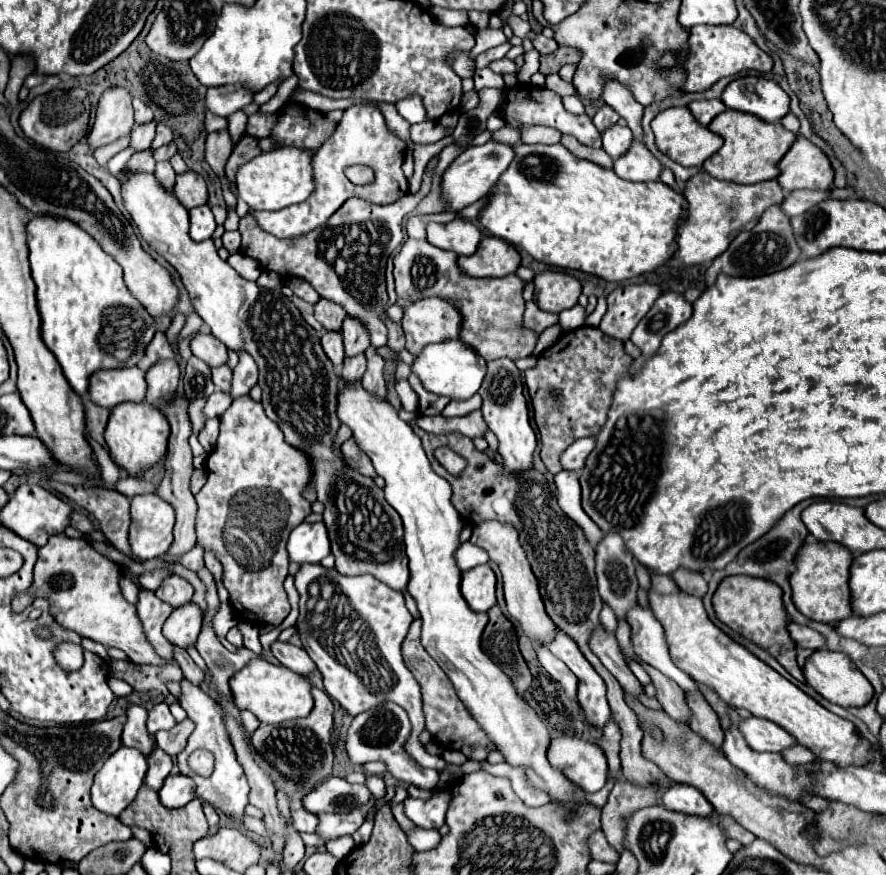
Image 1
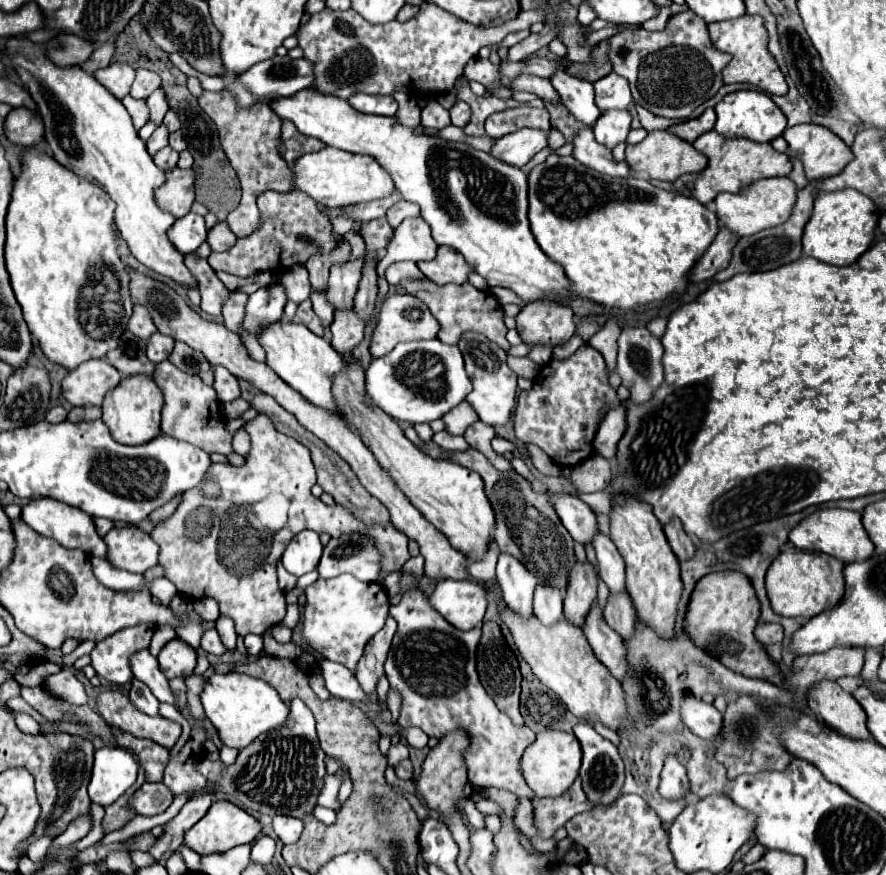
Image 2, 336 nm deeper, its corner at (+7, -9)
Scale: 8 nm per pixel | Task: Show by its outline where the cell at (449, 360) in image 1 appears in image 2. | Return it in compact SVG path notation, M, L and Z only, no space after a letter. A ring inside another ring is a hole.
M431 341L399 343L385 357L373 359L365 371L365 403L387 413L395 421L431 423L457 407L473 389L463 367L463 357L457 345Z

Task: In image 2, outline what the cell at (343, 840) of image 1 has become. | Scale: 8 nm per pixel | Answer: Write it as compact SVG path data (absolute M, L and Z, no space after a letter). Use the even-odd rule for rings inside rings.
M291 701L291 713L283 727L277 727L239 751L237 761L231 767L223 767L221 761L201 761L197 771L215 783L215 789L235 797L245 809L267 815L291 815L301 819L317 805L321 781L325 777L325 753L319 749L315 733L315 717L311 709L301 701Z

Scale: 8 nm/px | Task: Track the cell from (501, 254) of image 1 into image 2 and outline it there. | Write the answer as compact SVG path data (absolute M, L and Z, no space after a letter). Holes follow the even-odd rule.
M439 247L437 257L431 261L419 261L419 269L427 279L431 279L437 285L447 285L447 283L465 283L467 275L471 273L471 267L467 261L463 261L461 253L455 249Z

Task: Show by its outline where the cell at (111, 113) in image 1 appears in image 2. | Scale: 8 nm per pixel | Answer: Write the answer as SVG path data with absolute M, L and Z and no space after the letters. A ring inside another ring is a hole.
M111 63L105 69L97 69L95 77L101 85L105 85L117 99L129 95L131 83L135 79L135 69L127 63Z

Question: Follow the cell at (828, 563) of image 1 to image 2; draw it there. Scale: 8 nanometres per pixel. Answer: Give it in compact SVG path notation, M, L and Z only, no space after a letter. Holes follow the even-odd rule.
M785 549L767 569L765 587L771 601L771 609L783 617L801 617L811 619L823 611L833 609L843 597L843 563L831 555Z

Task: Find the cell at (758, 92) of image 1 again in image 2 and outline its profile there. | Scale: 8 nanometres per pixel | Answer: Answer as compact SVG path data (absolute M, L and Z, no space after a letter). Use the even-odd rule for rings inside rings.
M761 91L729 93L723 97L723 101L717 103L715 113L717 113L715 131L723 137L745 137L745 139L755 141L755 143L769 143L775 137L779 137L787 127L787 119L781 113L781 109Z

